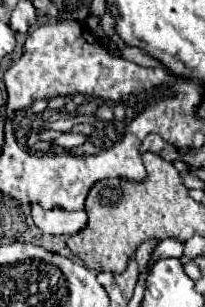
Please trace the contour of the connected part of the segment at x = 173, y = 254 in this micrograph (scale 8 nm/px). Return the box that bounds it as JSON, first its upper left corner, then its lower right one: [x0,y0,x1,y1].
[155,238,183,258]

